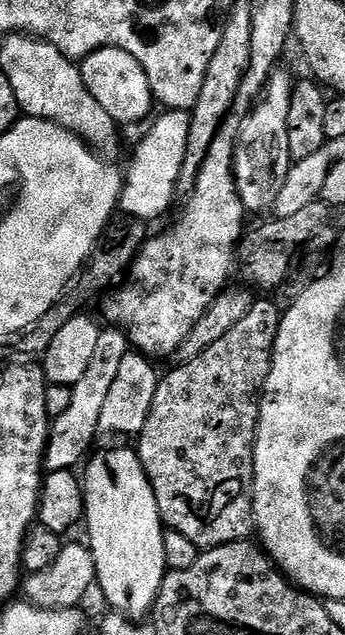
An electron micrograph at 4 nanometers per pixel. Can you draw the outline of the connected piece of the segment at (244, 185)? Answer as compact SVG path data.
M282 69L275 70L274 74L270 76L265 91L260 96L260 101L255 102L249 114L241 120L238 129L238 145L234 149L234 179L238 182L238 196L247 212L269 212L290 172L292 160L288 149L288 105L293 92L292 79L289 79Z

